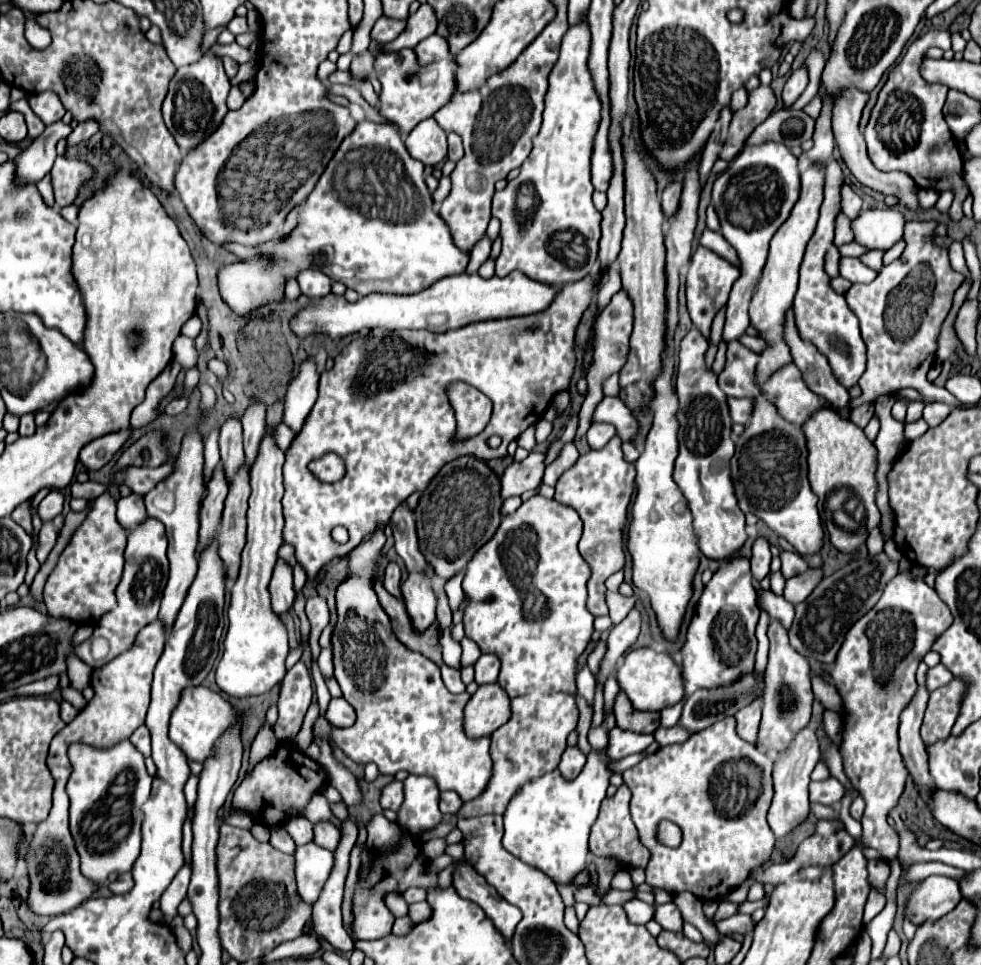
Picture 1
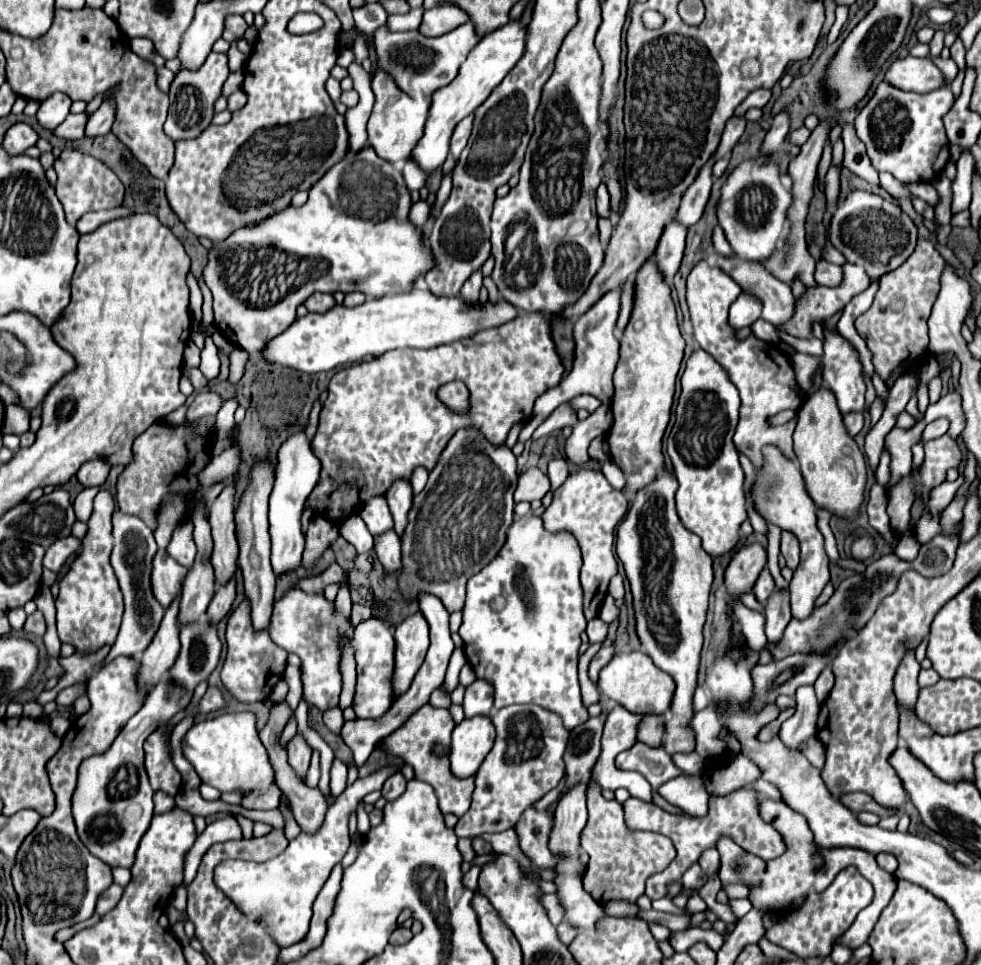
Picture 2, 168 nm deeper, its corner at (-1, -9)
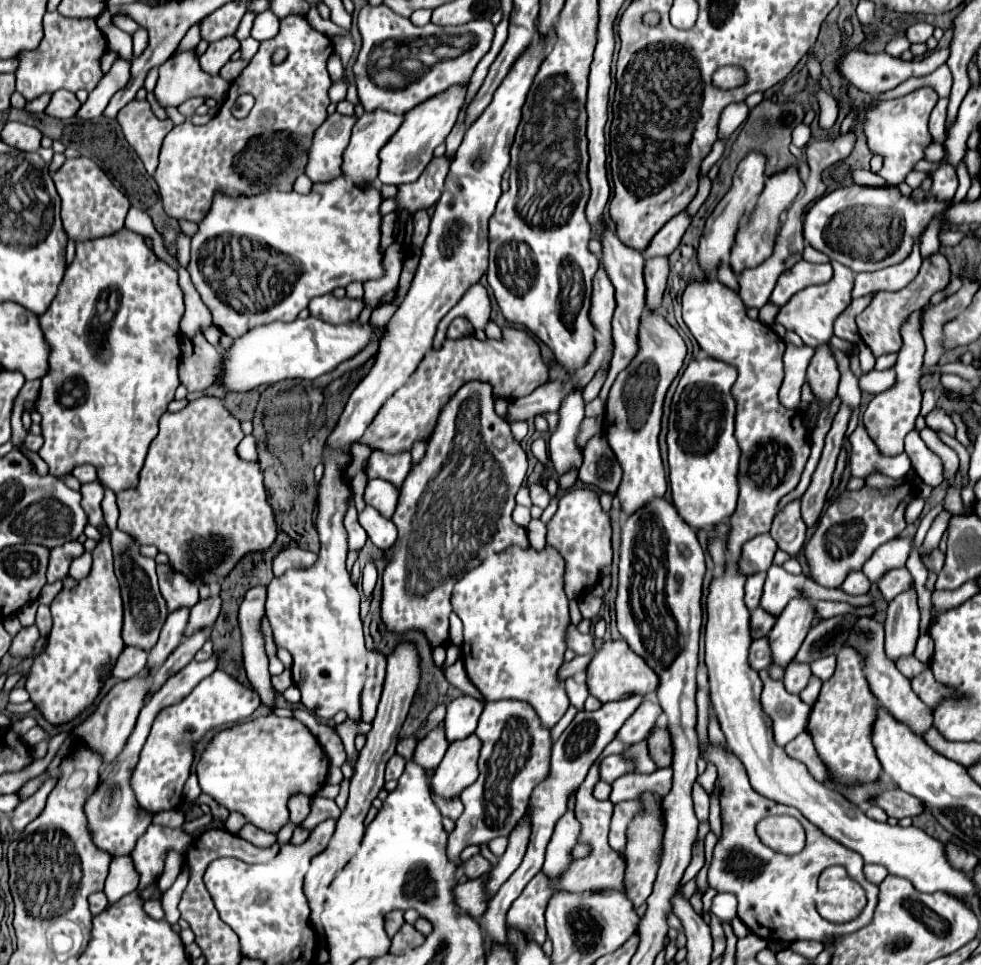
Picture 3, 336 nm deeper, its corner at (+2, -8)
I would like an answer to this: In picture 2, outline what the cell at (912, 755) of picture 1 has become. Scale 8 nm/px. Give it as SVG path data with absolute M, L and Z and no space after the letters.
M907 654L895 674L895 696L897 702L907 710L913 710L917 704L917 694L921 690L917 684L919 670L921 666L915 660L915 654Z

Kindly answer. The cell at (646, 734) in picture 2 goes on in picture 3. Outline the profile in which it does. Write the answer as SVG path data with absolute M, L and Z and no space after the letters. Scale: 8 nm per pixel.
M654 727L654 733L650 733L648 737L648 749L650 749L650 757L656 761L658 767L670 767L672 765L672 739L668 729L664 727Z

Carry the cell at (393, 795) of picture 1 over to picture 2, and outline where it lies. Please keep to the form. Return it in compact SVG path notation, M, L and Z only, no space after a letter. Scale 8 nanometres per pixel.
M397 772L397 774L393 774L393 776L389 776L387 780L385 780L385 784L383 784L383 790L381 790L381 794L383 794L383 798L387 800L387 802L393 802L393 800L397 800L403 792L405 792L405 778L403 778L403 774L401 772Z

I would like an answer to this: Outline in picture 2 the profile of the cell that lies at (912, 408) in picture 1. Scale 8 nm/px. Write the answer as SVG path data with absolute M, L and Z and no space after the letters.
M919 420L919 422L915 422L915 426L911 426L907 430L895 426L887 434L885 448L891 454L891 480L885 486L885 498L887 500L889 500L889 488L893 488L899 478L903 478L903 476L907 476L911 472L911 466L913 466L913 462L911 462L911 446L921 440L923 428L925 428L925 422Z

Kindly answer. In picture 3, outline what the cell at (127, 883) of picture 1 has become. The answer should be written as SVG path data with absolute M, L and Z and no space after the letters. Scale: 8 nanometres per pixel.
M102 891L90 895L88 897L88 903L90 903L90 913L92 915L98 915L98 913L102 913L108 907L108 899L106 899L106 895Z

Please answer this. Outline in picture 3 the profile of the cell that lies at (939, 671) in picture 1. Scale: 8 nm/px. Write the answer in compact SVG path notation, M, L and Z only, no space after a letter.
M910 655L910 657L900 657L900 661L896 663L896 667L910 679L910 677L914 677L914 675L918 675L922 669L924 669L924 665L914 657L914 655Z

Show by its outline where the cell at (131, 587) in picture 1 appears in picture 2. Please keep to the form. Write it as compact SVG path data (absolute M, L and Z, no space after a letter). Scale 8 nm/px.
M157 550L151 568L151 590L163 608L179 594L185 574L187 570L177 560L173 560L165 550Z

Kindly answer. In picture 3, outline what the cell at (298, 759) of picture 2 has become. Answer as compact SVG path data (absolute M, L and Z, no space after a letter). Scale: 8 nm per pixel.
M294 795L288 801L288 809L290 809L290 823L294 827L300 827L306 815L310 813L310 799L306 795Z

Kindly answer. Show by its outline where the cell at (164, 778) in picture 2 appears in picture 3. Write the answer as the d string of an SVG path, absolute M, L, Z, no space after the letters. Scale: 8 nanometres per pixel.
M216 669L212 675L202 679L186 699L176 705L160 709L156 715L150 735L138 757L138 765L132 769L130 787L134 789L138 807L148 813L178 809L184 801L182 789L190 775L194 745L210 731L228 723L240 723L260 707L260 697L254 689L242 685L232 675Z

